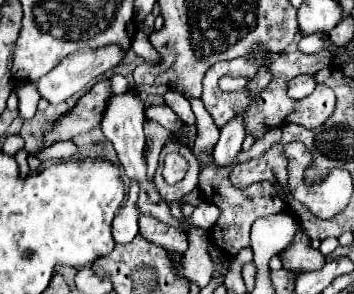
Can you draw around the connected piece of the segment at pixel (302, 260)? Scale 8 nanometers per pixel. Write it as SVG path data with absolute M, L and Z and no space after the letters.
M299 229L293 243L283 251L283 269L293 269L299 273L315 271L325 265L325 257L309 247L309 237Z

